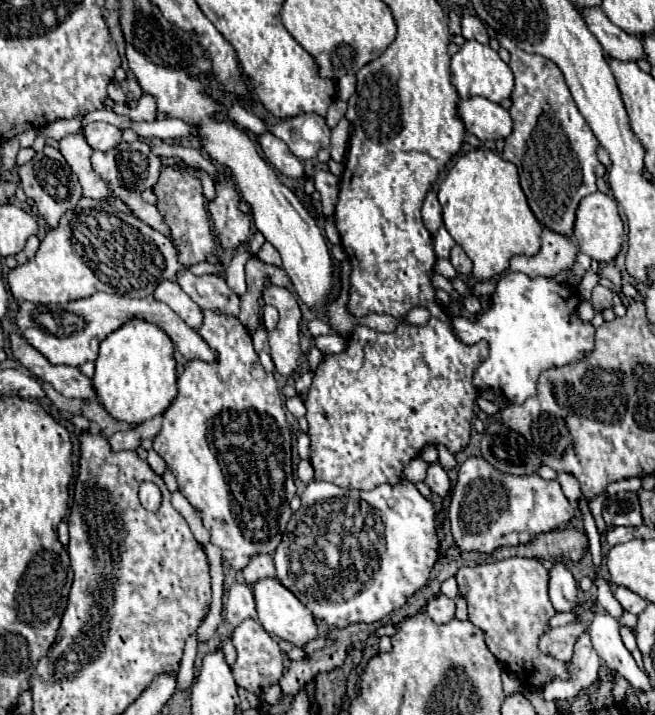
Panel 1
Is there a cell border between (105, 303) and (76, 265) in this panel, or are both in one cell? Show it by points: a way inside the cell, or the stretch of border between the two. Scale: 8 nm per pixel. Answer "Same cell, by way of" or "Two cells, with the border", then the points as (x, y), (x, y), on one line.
Two cells, with the border (37, 304), (41, 306), (66, 304), (70, 301), (91, 297), (94, 293), (99, 292), (123, 295), (124, 297), (134, 299), (149, 298)

